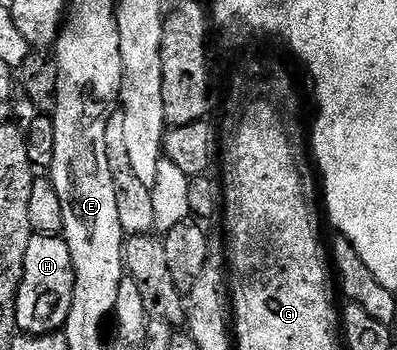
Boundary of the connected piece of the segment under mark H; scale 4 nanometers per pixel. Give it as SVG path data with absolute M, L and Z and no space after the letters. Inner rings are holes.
M34 234L28 240L28 252L24 252L24 276L16 296L16 327L22 334L56 334L65 327L72 312L74 299L74 265L72 252L65 237Z

